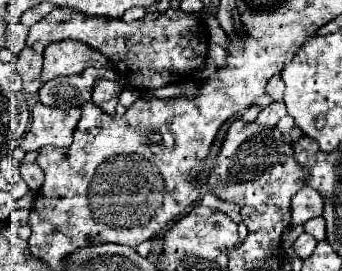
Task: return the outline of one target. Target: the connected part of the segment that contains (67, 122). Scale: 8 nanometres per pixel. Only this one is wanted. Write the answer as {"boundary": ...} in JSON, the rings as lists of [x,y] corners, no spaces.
{"boundary":[[[38,102],[32,108],[32,124],[30,130],[24,134],[20,146],[26,152],[40,150],[44,146],[66,148],[72,144],[72,134],[78,120],[80,120],[80,108],[58,110]]]}

